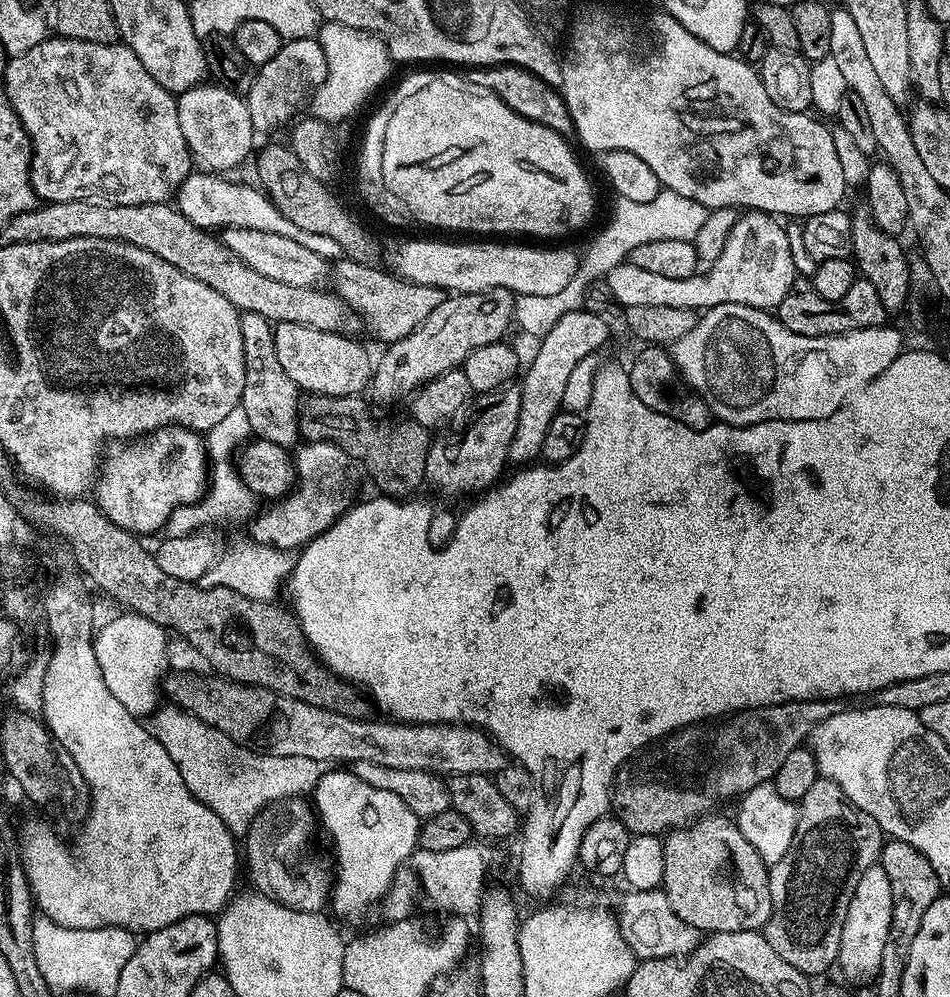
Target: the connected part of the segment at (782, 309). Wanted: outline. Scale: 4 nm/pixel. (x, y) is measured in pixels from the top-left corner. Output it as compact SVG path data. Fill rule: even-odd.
M797 278L790 286L786 298L782 298L782 302L774 309L774 315L782 326L786 326L786 330L794 330L794 334L803 336L839 336L859 328L881 327L886 319L878 290L874 290L874 286L870 286L870 282L863 278L857 278L854 286L846 290L841 300L822 298L807 279Z

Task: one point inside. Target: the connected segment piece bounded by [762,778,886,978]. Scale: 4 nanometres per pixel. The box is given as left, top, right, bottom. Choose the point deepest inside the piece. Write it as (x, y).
(834, 843)

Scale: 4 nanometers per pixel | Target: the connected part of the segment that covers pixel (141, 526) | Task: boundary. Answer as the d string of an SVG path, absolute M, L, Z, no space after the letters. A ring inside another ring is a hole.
M169 426L167 428L159 428L155 432L150 432L146 436L139 437L131 442L121 443L119 446L113 447L112 453L103 457L102 463L98 469L98 479L95 481L94 487L94 503L97 508L100 509L102 515L109 523L120 528L122 531L132 533L133 537L140 538L140 536L148 536L151 532L156 532L167 525L170 514L174 514L174 510L186 507L196 503L201 496L204 495L209 483L210 483L210 463L208 454L205 451L205 441L202 439L201 433L191 432L188 428L177 428L175 426Z

